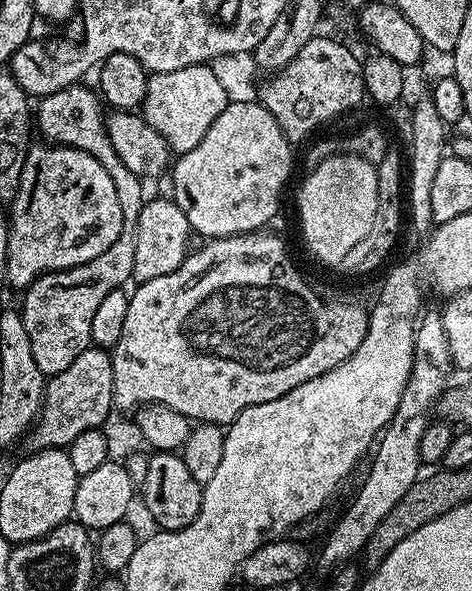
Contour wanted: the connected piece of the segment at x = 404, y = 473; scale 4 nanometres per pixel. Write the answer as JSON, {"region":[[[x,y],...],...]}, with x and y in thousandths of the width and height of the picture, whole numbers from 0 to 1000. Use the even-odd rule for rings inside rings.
{"region":[[[924,523],[905,525],[890,533],[883,548],[871,636],[845,677],[845,690],[837,690],[837,704],[816,723],[788,763],[790,783],[782,788],[782,804],[775,805],[773,817],[758,826],[748,851],[731,863],[731,871],[708,887],[706,898],[680,931],[680,958],[697,964],[695,968],[712,966],[748,948],[754,937],[758,942],[771,932],[786,900],[803,893],[811,873],[820,873],[820,866],[828,866],[828,860],[837,860],[837,853],[854,846],[862,826],[871,826],[871,819],[879,819],[894,800],[896,783],[888,755],[903,724],[919,706],[926,680],[953,651],[951,631],[962,631],[964,626],[956,609],[956,582],[947,582],[947,562],[939,558],[934,533]]]}

